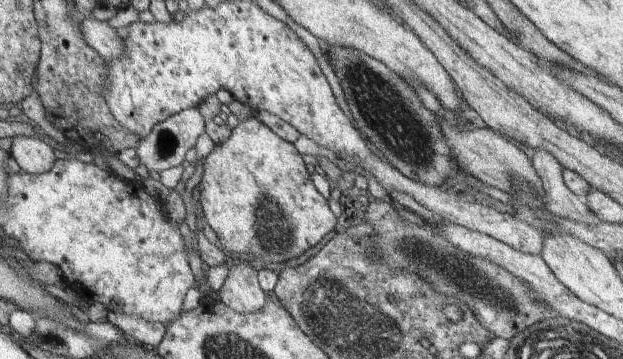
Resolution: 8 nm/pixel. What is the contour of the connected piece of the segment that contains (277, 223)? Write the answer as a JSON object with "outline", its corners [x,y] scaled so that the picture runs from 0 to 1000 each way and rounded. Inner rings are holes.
{"outline":[[[411,320],[395,329],[371,359],[363,393],[347,398],[342,423],[327,440],[321,507],[326,599],[355,680],[376,713],[408,708],[406,735],[413,744],[469,724],[496,691],[504,691],[539,630],[539,607],[526,579],[526,554],[504,524],[498,487],[472,398],[453,387],[416,337]]]}

